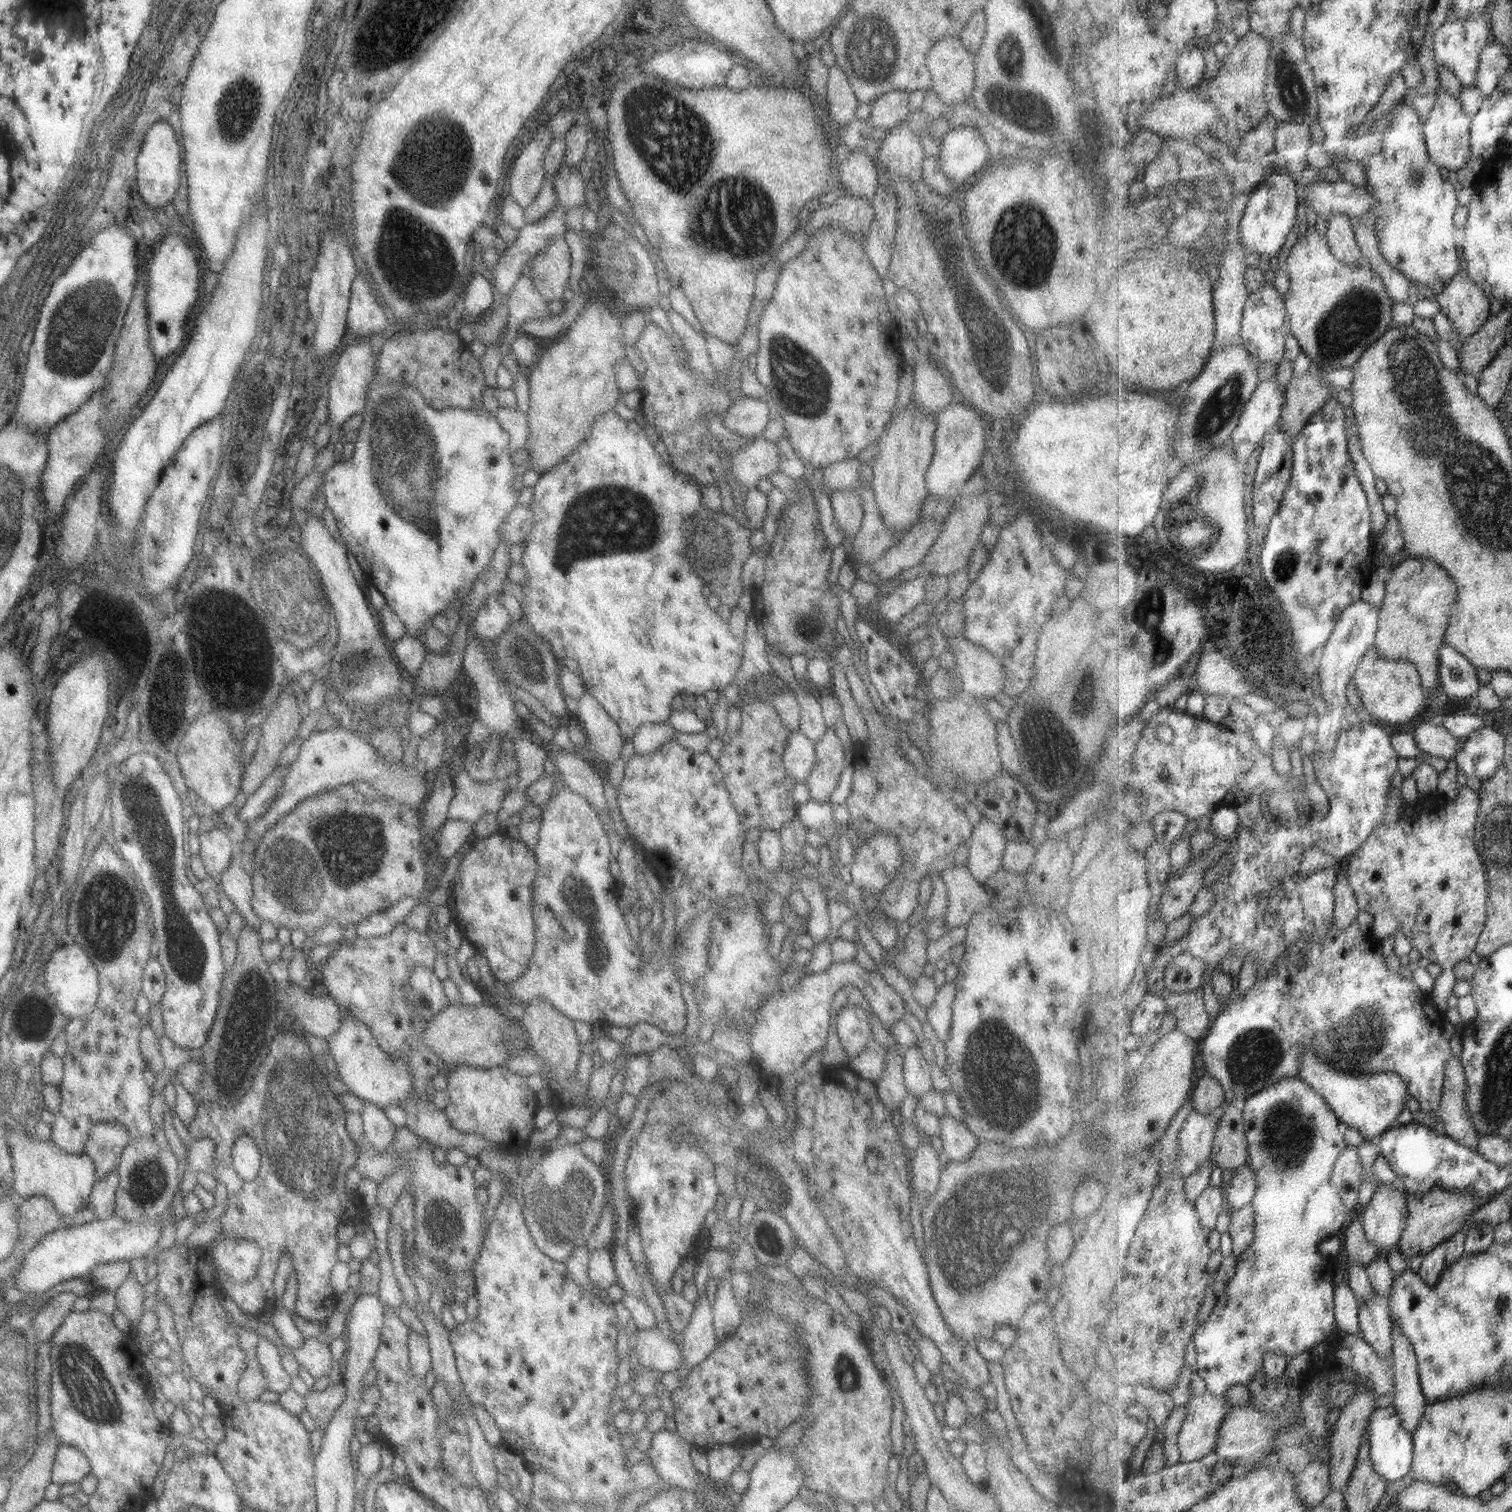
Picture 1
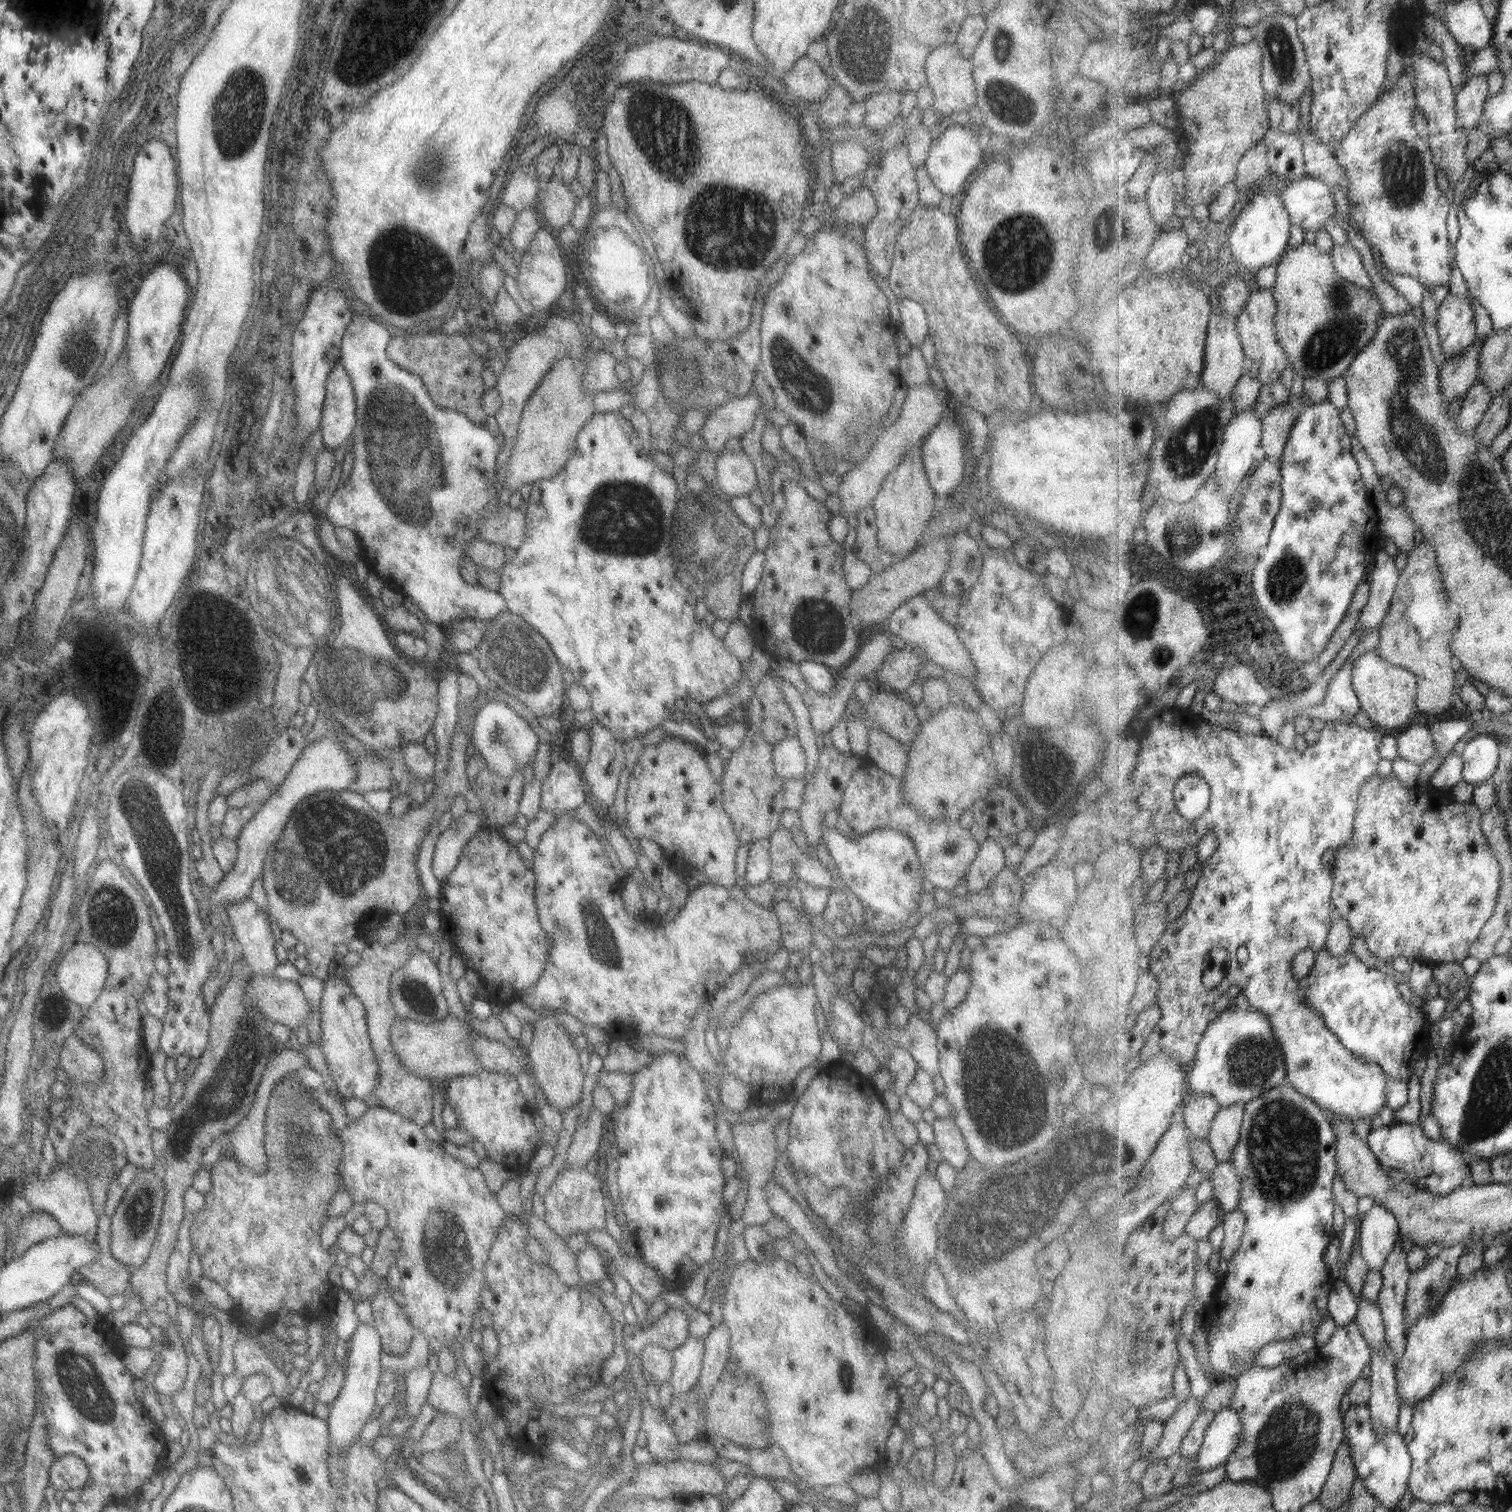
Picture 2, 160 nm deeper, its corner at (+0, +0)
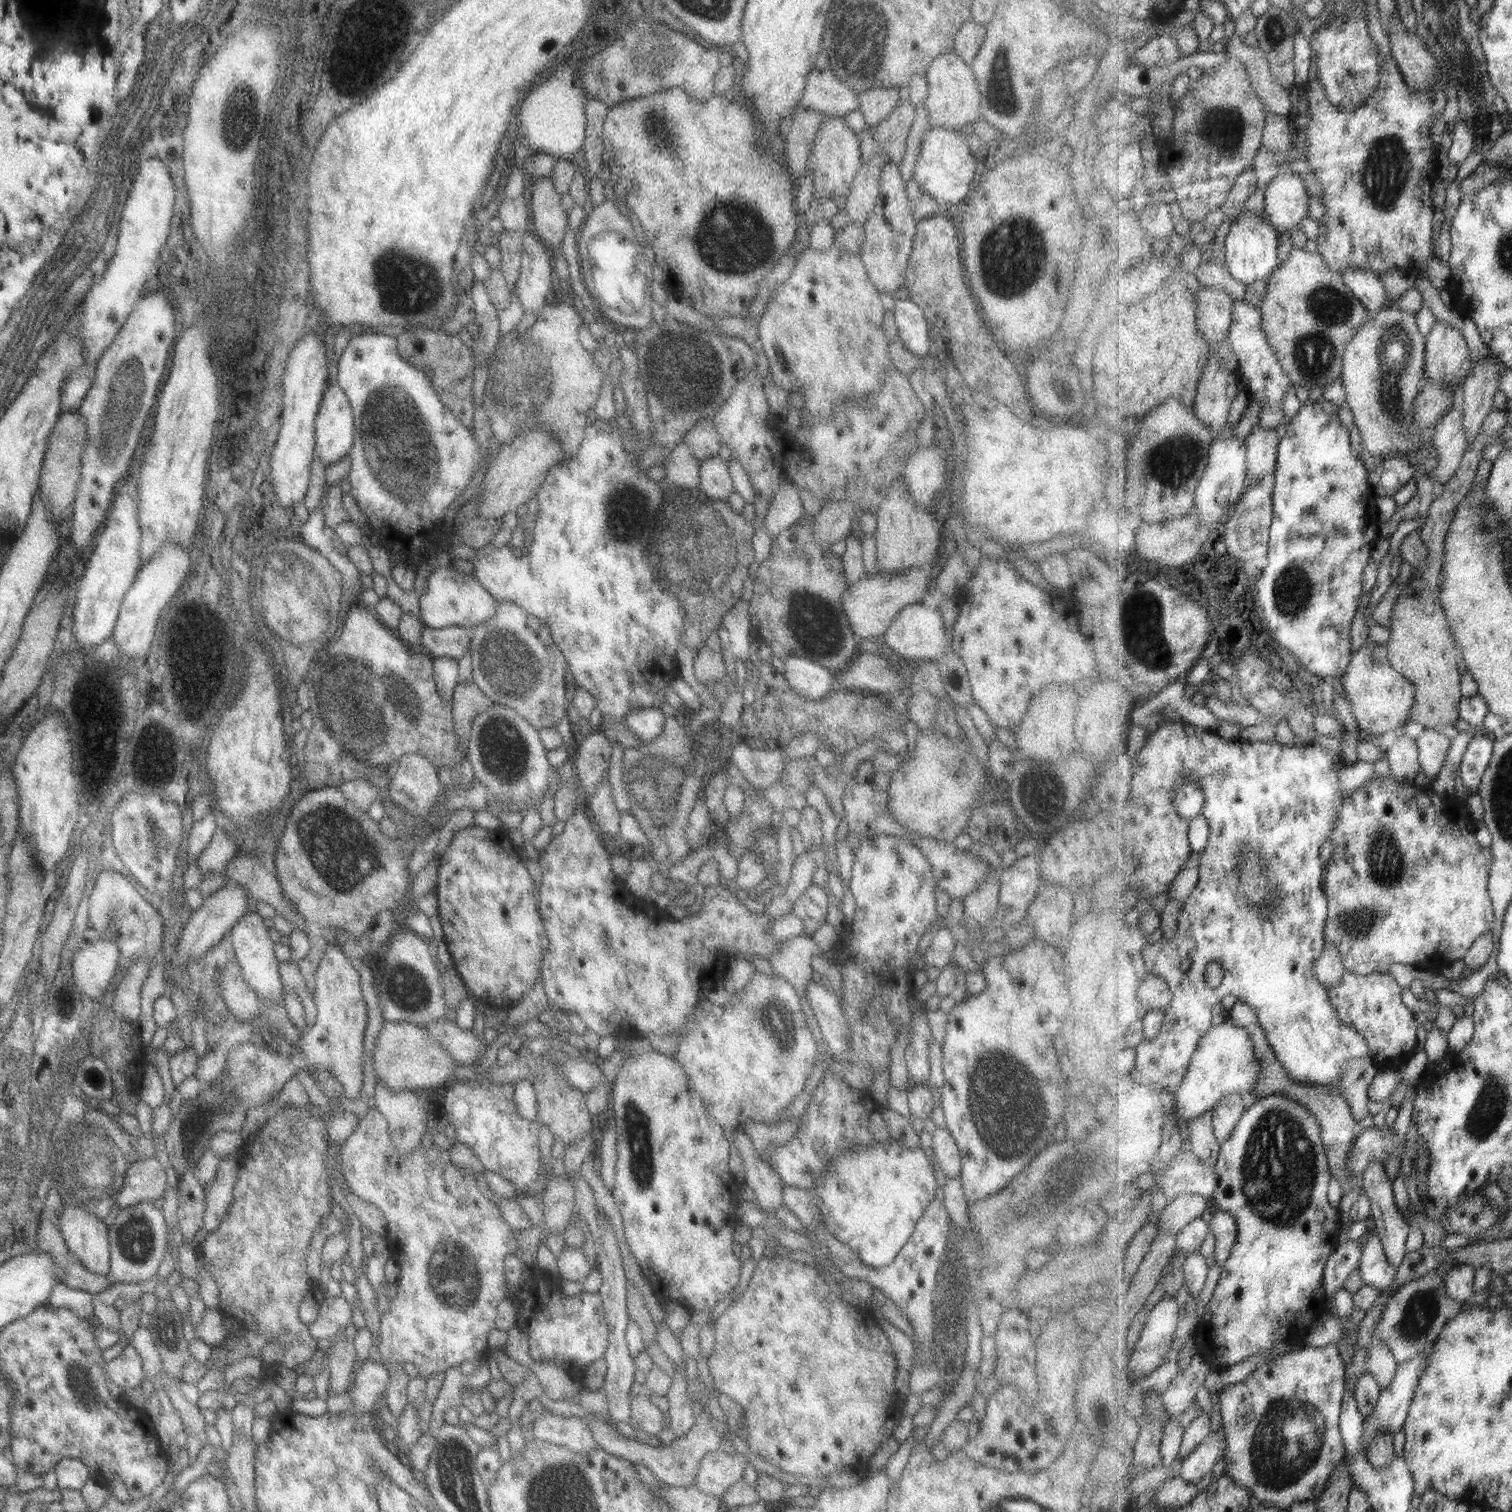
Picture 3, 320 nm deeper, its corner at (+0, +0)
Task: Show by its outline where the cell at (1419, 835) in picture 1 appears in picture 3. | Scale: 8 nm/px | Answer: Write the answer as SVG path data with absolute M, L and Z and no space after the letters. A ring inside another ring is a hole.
M1382 776L1365 782L1361 788L1344 798L1343 810L1339 812L1335 830L1330 842L1334 845L1333 858L1327 862L1324 888L1330 902L1326 920L1326 944L1334 944L1343 957L1346 970L1353 970L1359 976L1383 973L1394 964L1414 965L1419 969L1438 972L1449 968L1455 960L1463 960L1474 942L1492 931L1498 930L1499 919L1495 916L1494 902L1491 901L1489 882L1491 863L1494 855L1491 848L1479 844L1479 825L1475 812L1471 812L1463 800L1444 800L1435 792L1419 792L1413 782L1397 781L1395 777Z

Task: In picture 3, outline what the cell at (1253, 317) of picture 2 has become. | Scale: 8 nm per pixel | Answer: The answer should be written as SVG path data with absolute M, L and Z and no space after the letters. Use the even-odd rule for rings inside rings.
M1245 300L1235 301L1233 317L1233 324L1231 326L1228 342L1235 357L1237 357L1238 366L1236 370L1240 372L1239 377L1246 380L1250 398L1255 400L1260 405L1260 408L1271 407L1273 411L1281 409L1281 406L1283 406L1283 400L1285 400L1285 394L1287 394L1287 390L1289 390L1291 385L1293 385L1293 381L1290 374L1287 374L1287 371L1283 369L1283 364L1279 361L1279 354L1275 353L1266 333L1263 332L1263 312L1261 308L1252 306Z

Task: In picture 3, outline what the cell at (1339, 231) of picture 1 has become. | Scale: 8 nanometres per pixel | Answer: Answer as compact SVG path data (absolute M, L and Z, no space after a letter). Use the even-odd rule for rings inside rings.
M1348 268L1343 276L1349 289L1369 313L1379 313L1390 305L1391 298L1380 274L1363 268Z

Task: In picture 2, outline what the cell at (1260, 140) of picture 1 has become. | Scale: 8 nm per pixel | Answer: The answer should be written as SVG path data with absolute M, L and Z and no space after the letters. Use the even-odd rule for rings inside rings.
M1266 142L1252 146L1241 159L1238 166L1237 188L1245 192L1264 177L1264 170L1268 162Z

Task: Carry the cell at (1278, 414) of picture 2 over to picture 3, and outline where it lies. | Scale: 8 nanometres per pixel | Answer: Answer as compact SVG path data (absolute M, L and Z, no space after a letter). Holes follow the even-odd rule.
M1257 425L1244 441L1247 447L1249 484L1275 484L1279 434L1275 429L1265 430Z

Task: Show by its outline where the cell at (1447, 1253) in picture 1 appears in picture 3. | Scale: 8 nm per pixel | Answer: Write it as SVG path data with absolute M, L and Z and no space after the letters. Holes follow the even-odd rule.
M1448 1267L1431 1271L1426 1276L1405 1284L1388 1299L1386 1310L1381 1314L1371 1339L1374 1337L1386 1344L1386 1347L1393 1351L1397 1362L1407 1362L1410 1358L1415 1358L1418 1352L1430 1348L1445 1328L1445 1324L1465 1309L1465 1305L1447 1295L1445 1274L1448 1271Z

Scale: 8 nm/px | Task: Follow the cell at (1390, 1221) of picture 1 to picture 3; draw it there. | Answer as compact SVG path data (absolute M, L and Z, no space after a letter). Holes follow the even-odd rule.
M1373 1224L1361 1244L1363 1255L1359 1271L1361 1271L1363 1281L1366 1285L1375 1287L1377 1291L1387 1291L1397 1278L1397 1270L1388 1260L1382 1237L1379 1236L1378 1229Z

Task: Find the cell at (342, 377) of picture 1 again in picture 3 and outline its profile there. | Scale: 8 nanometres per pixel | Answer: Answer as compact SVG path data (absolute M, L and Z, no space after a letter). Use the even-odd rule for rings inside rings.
M336 382L323 389L320 407L314 418L314 457L329 466L350 451L353 436L353 417L349 401Z

